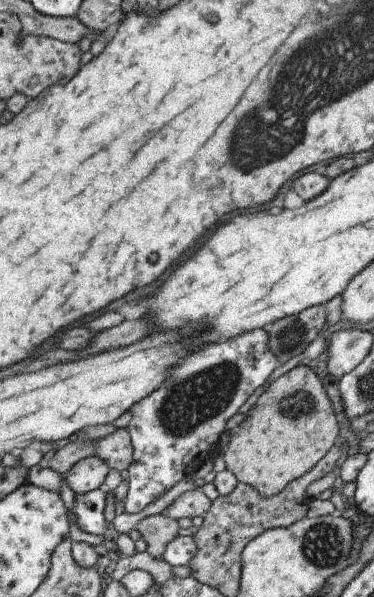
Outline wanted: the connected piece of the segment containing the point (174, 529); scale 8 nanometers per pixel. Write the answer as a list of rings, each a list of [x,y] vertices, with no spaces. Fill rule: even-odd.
[[[154,514],[140,520],[135,528],[147,543],[145,551],[153,556],[154,559],[160,560],[160,555],[165,545],[177,536],[179,525],[174,520],[169,520],[166,516]]]

